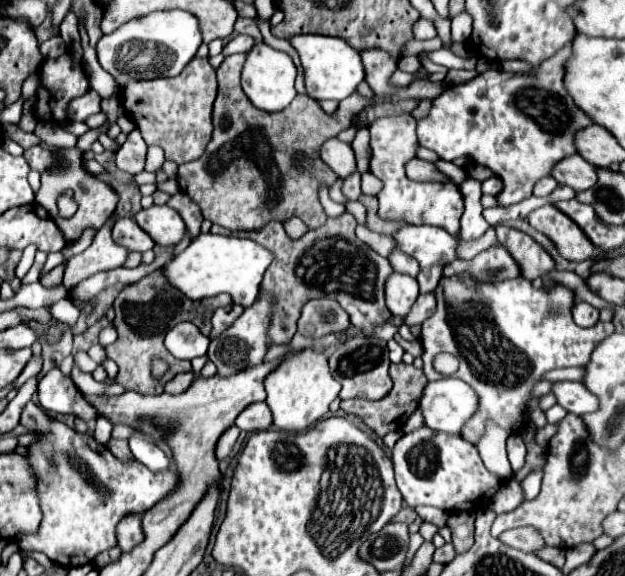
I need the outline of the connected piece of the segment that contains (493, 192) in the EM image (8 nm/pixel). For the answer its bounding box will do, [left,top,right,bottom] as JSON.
[482,178,502,196]

